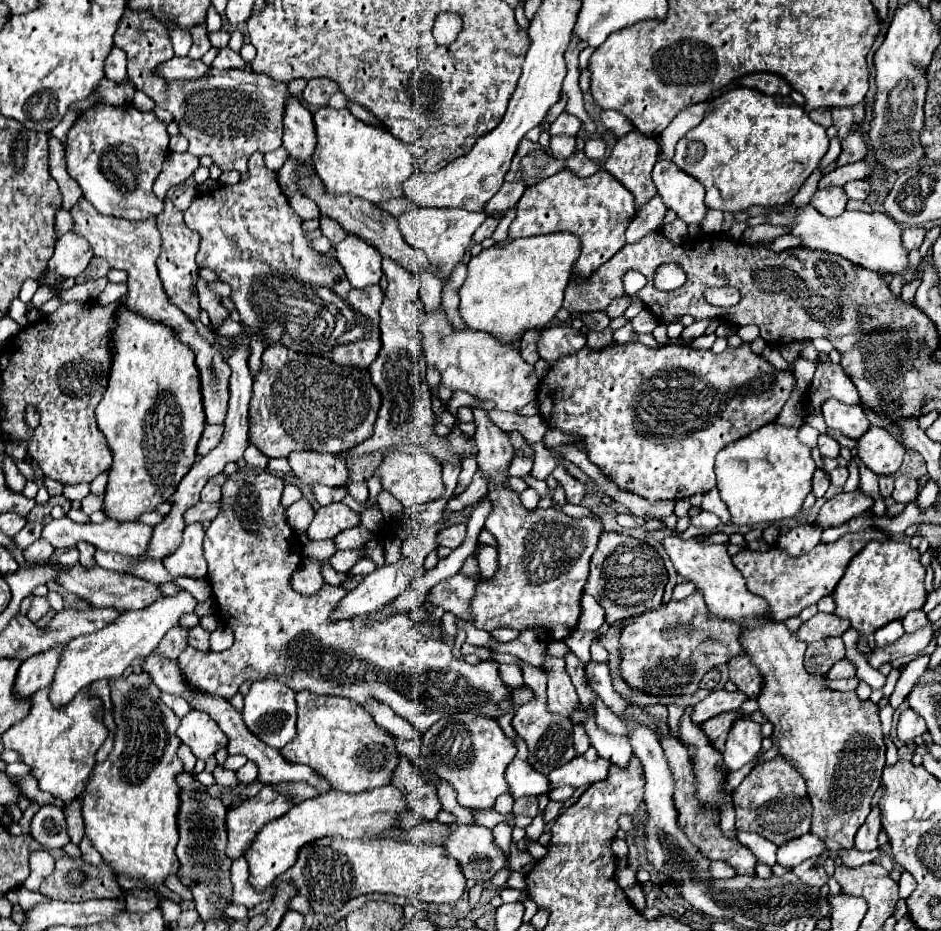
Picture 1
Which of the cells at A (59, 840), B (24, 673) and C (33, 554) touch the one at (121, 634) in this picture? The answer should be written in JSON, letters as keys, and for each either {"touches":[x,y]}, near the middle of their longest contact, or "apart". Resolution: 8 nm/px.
{"A":"apart","B":{"touches":[56,665]},"C":"apart"}

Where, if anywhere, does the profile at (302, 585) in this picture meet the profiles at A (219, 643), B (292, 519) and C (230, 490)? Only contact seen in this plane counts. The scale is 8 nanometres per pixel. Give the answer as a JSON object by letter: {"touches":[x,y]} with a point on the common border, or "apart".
{"A":"apart","B":"apart","C":{"touches":[298,591]}}

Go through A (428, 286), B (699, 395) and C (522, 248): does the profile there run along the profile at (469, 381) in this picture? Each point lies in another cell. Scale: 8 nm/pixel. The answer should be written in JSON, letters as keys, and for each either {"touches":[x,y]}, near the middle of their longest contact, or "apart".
{"A":{"touches":[433,312]},"B":{"touches":[536,389]},"C":{"touches":[491,335]}}

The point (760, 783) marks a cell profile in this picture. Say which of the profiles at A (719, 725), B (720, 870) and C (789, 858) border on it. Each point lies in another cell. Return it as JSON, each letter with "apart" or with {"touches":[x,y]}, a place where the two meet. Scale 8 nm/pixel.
{"A":"apart","B":"apart","C":{"touches":[794,839]}}

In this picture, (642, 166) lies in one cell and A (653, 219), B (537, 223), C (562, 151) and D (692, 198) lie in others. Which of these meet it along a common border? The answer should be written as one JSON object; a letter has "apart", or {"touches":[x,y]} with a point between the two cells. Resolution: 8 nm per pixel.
{"A":{"touches":[647,202]},"B":{"touches":[622,186]},"C":"apart","D":{"touches":[652,179]}}

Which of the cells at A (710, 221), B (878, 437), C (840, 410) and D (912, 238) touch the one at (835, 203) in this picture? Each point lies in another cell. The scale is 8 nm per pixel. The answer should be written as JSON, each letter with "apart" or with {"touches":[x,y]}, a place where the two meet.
{"A":"apart","B":"apart","C":"apart","D":"apart"}

